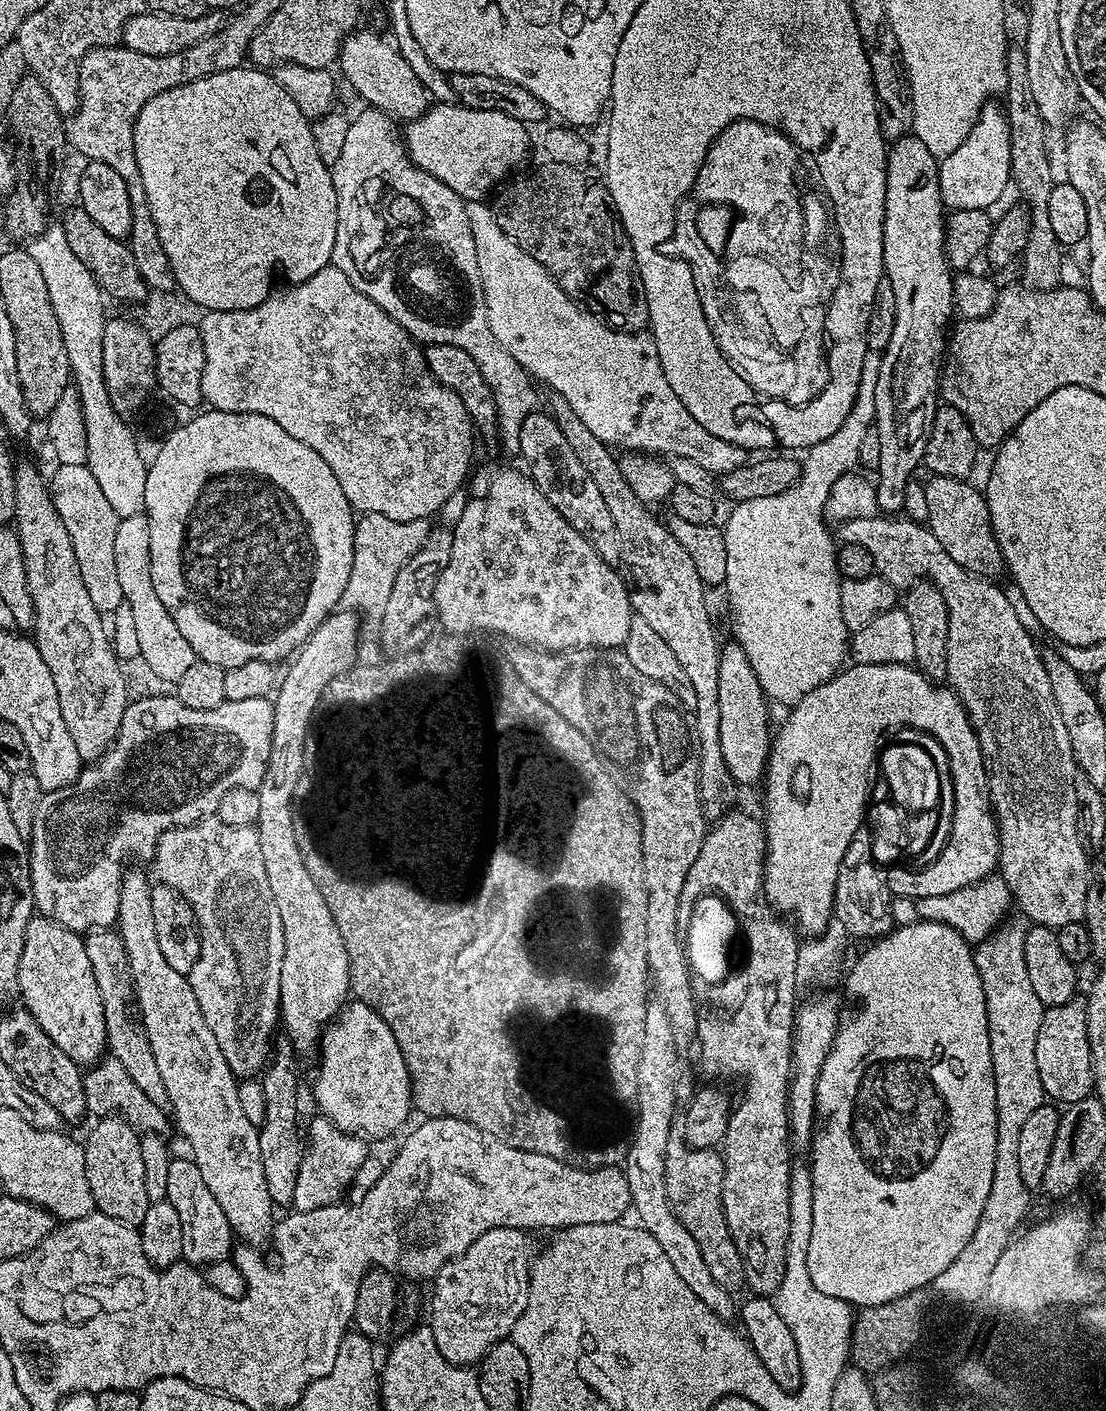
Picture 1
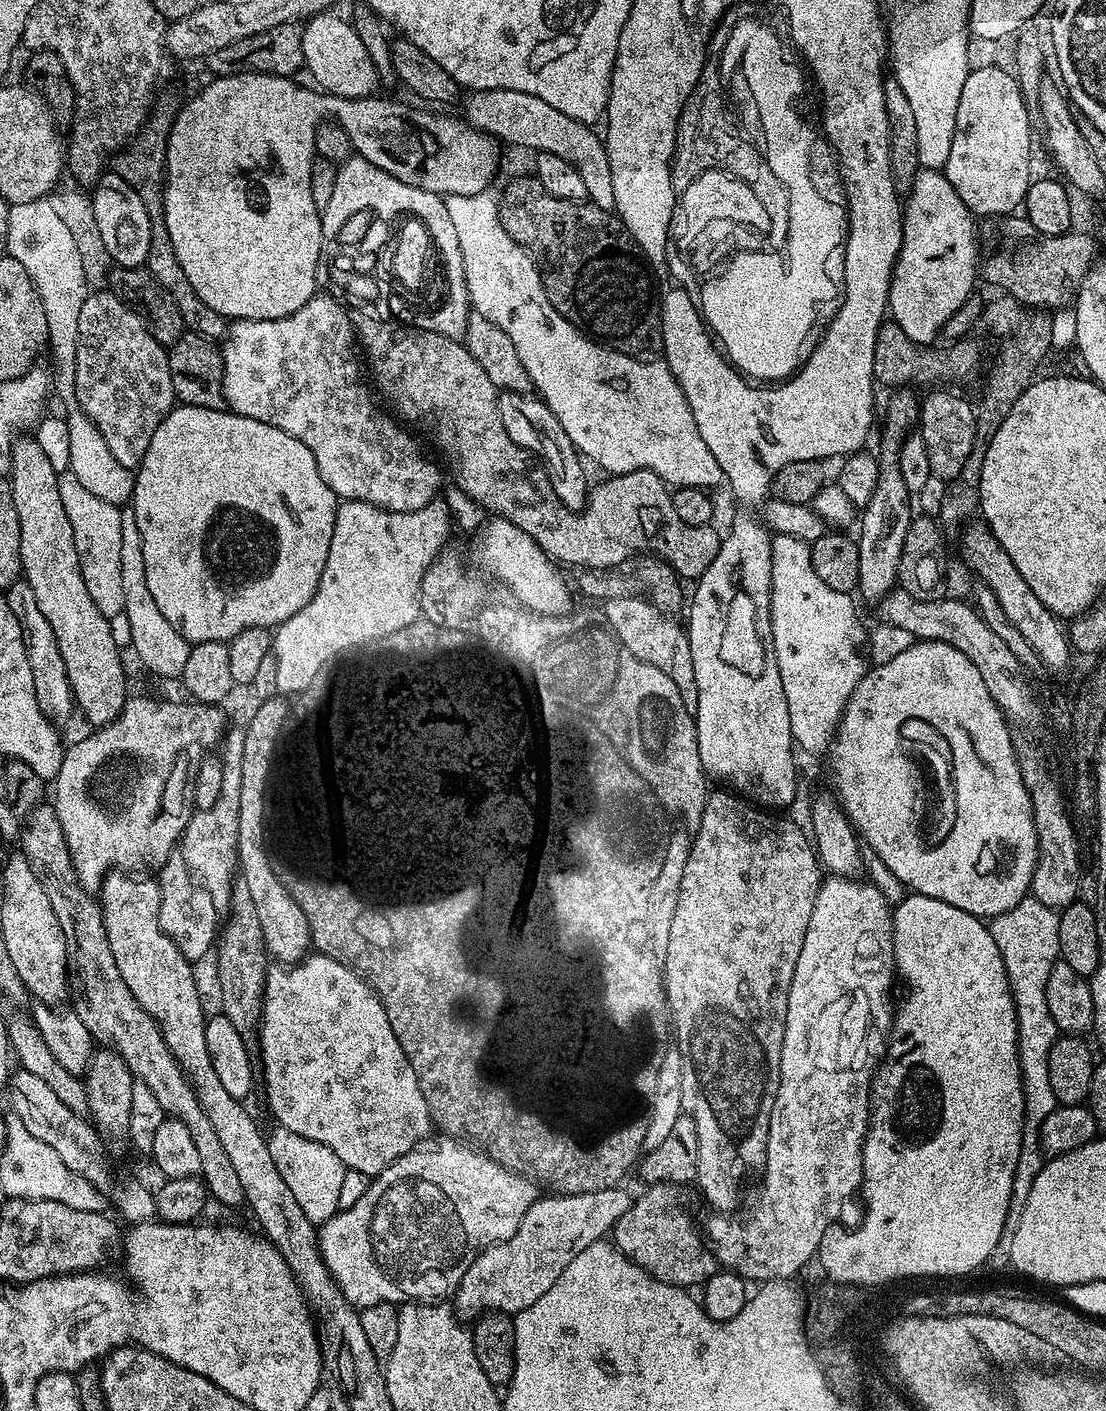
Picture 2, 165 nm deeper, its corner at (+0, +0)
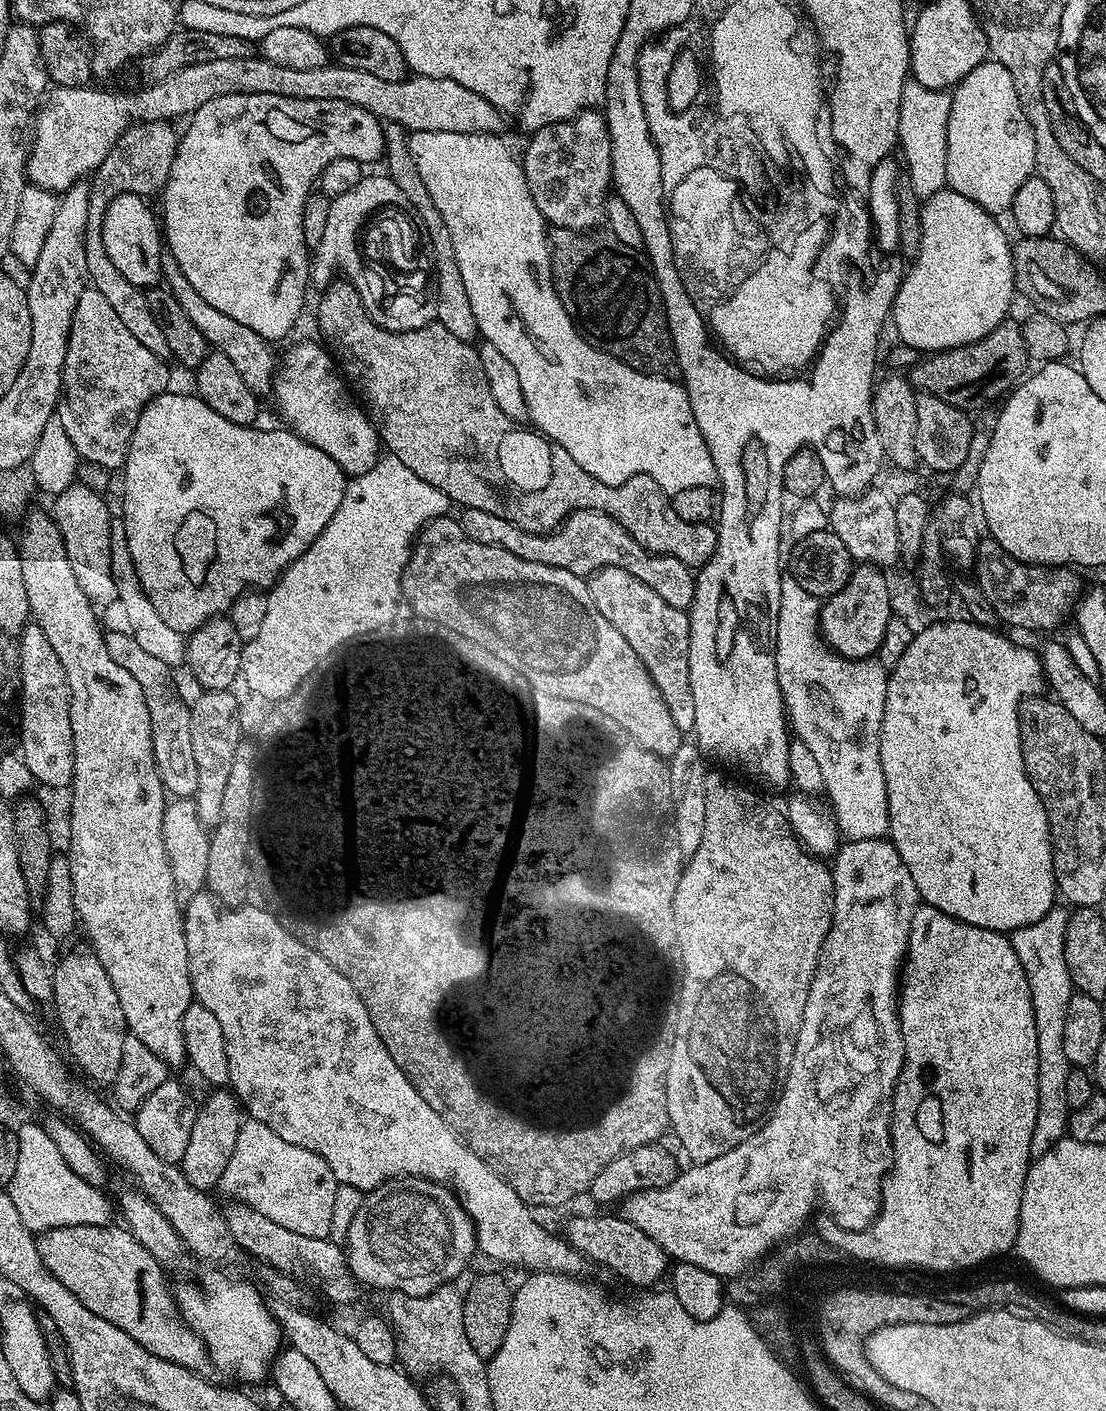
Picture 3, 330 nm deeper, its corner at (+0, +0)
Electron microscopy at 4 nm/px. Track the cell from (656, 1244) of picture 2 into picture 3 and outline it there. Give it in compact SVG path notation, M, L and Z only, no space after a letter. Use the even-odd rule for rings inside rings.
M623 1215L616 1216L572 1216L562 1231L563 1239L572 1244L581 1254L587 1256L593 1265L601 1264L616 1276L637 1284L640 1290L647 1289L660 1275L670 1268L670 1258L638 1226L634 1226Z

